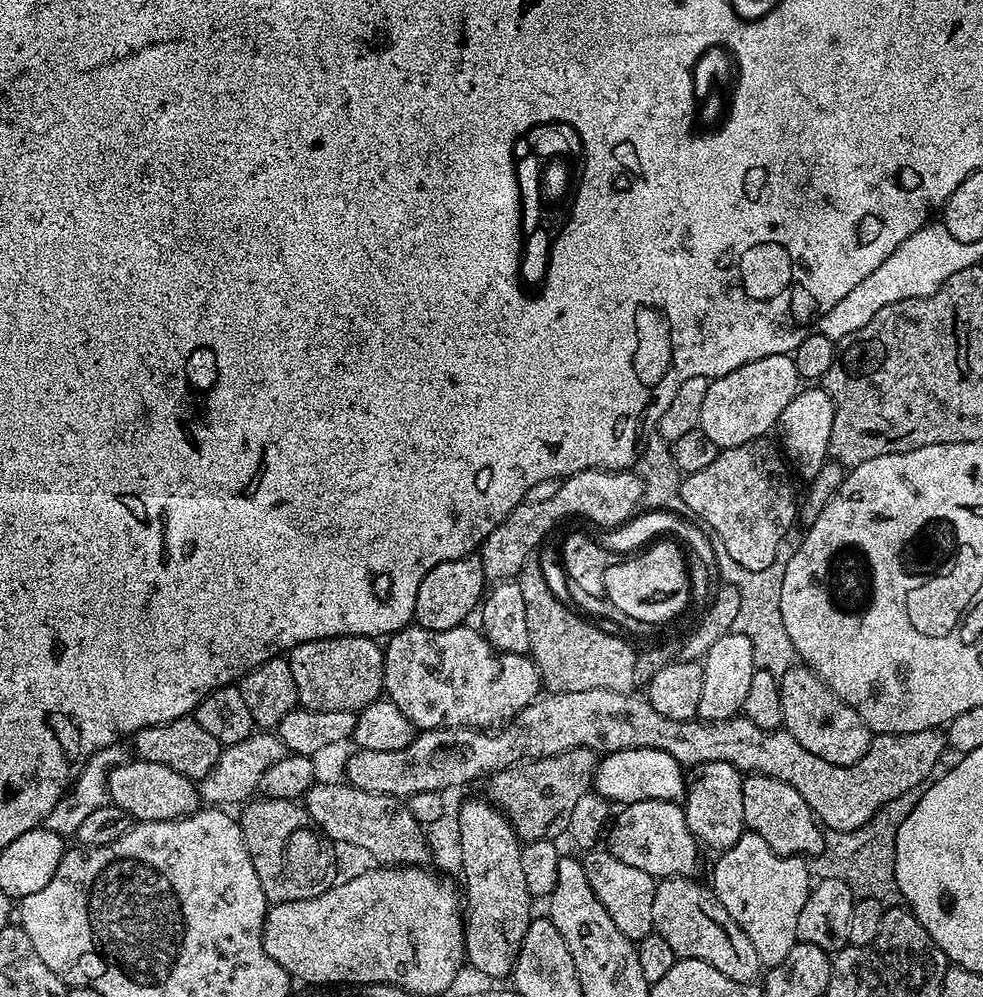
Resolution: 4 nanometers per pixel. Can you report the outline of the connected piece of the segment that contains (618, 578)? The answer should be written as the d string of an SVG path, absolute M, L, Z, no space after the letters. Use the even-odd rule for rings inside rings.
M664 538L635 554L629 555L621 564L609 563L606 570L604 596L618 610L649 626L664 624L672 620L684 607L690 604L689 565L684 565L681 545Z

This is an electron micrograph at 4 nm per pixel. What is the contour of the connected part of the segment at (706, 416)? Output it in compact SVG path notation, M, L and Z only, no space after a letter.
M791 355L787 356L767 356L758 358L754 362L743 361L738 366L738 370L730 370L730 374L717 376L709 383L706 390L706 398L702 401L702 418L700 419L699 431L714 442L717 449L733 448L742 446L751 440L759 440L767 437L768 431L775 429L780 423L782 410L796 397L802 381L798 370L794 366Z

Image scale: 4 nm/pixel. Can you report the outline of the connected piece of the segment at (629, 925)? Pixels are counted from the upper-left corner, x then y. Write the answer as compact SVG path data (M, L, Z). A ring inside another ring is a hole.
M607 850L585 851L582 859L586 882L590 884L590 890L594 890L598 902L606 906L606 914L610 914L614 926L618 926L618 930L633 942L653 935L657 877L646 874L646 870L637 870L626 862L618 862L618 858L614 858Z

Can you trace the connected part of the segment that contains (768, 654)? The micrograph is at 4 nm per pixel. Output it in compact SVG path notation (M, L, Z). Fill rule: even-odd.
M777 562L771 564L763 575L745 571L738 582L740 605L735 631L746 634L746 638L750 638L750 646L754 650L754 662L757 668L772 672L777 678L783 676L786 670L794 667L798 660L794 646L782 626L782 614L780 613L782 578L785 574L786 563ZM764 580L768 583L764 588L765 596L763 590L760 589Z

